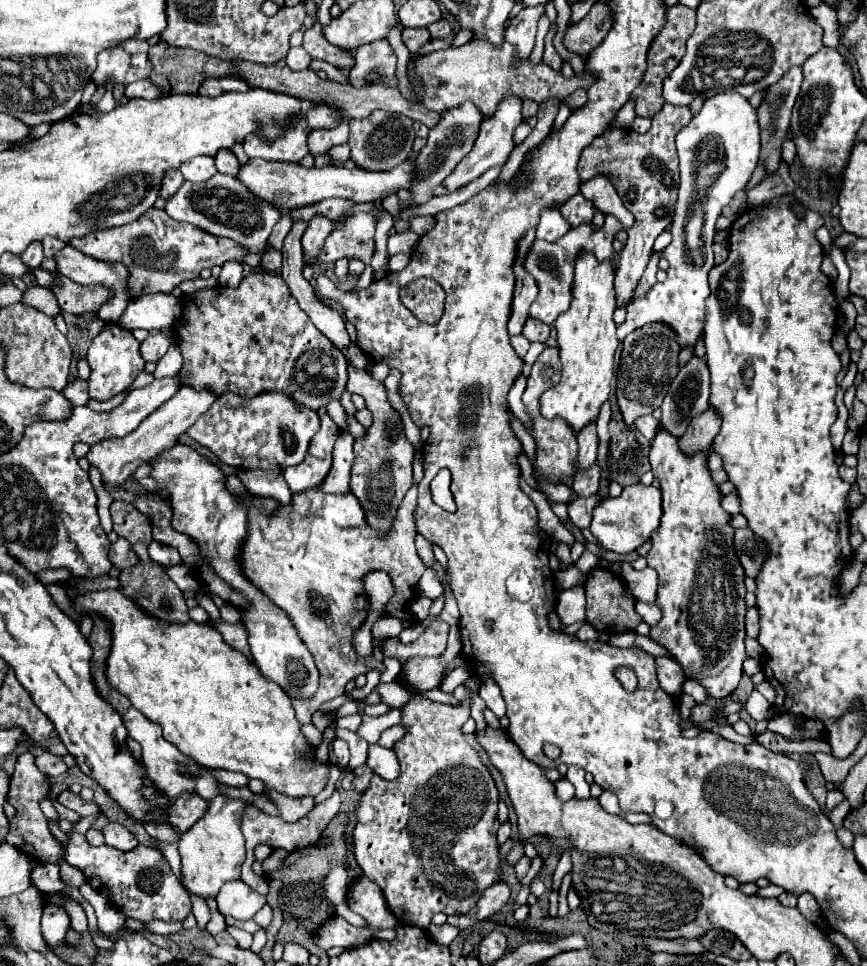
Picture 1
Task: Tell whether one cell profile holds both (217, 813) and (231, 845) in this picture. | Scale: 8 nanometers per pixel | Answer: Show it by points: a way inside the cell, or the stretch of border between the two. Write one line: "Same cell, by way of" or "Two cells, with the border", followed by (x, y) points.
Same cell, by way of (223, 830)

